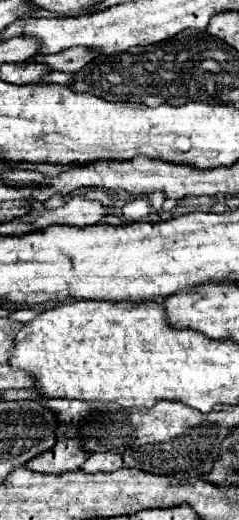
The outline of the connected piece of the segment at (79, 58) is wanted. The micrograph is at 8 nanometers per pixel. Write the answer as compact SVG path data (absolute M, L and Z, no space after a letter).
M65 49L63 53L55 53L51 57L31 57L27 63L47 63L51 71L65 71L65 73L75 73L83 65L91 61L91 53L87 49Z

